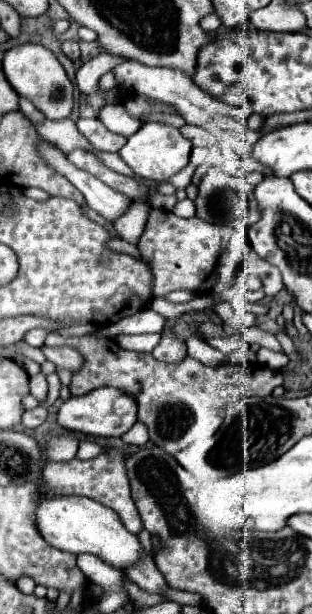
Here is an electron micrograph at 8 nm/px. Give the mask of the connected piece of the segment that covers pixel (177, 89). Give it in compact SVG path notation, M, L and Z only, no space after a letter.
M126 59L122 63L118 63L114 69L112 69L118 85L122 85L124 89L128 91L134 91L134 93L140 93L140 95L146 95L150 99L160 99L164 103L170 103L174 107L180 109L182 117L186 119L186 123L190 125L202 125L214 117L220 117L220 115L228 115L228 117L236 117L238 121L246 121L248 115L252 113L250 109L246 107L230 107L230 105L222 105L218 99L210 97L208 93L204 93L202 89L198 89L198 85L194 85L194 81L180 69L170 69L170 67L146 67L146 65L140 65L138 61L132 61L132 59Z

